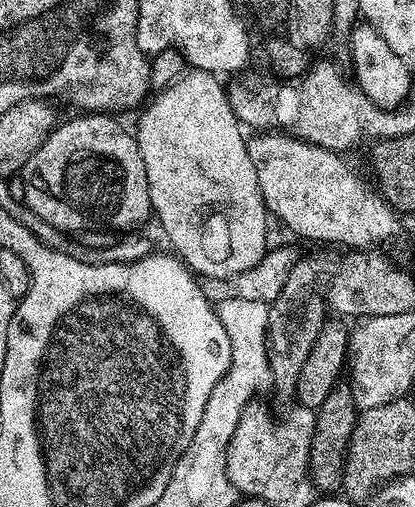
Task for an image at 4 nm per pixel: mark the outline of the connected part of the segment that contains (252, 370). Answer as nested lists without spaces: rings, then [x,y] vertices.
[[[245,299],[229,300],[218,304],[218,317],[227,331],[231,342],[231,359],[225,377],[216,385],[214,397],[240,396],[242,403],[246,404],[257,388],[266,385],[269,376],[268,357],[268,329],[269,308],[268,304]]]

